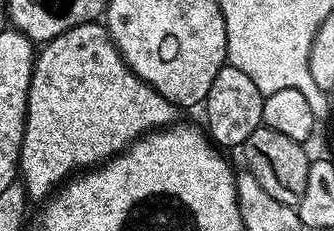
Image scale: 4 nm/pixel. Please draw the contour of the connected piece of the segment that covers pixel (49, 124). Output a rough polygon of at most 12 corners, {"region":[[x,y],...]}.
{"region":[[104,23],[36,53],[19,180],[44,202],[178,119]]}

